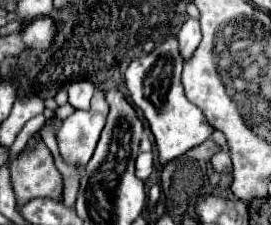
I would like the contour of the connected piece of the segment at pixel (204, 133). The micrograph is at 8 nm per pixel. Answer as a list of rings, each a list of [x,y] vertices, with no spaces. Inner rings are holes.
[[[176,38],[166,40],[150,54],[134,60],[124,74],[124,84],[130,92],[132,102],[142,110],[144,118],[148,120],[148,126],[156,138],[158,158],[160,164],[166,166],[174,158],[186,154],[194,146],[208,140],[214,132],[214,128],[204,118],[202,110],[196,108],[186,96],[180,86],[180,74],[182,74],[182,58],[176,46]]]

